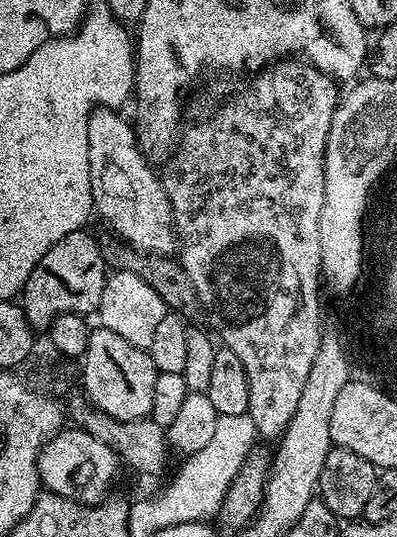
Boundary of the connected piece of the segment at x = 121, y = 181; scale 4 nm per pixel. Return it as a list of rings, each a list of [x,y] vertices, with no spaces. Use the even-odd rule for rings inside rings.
[[[96,108],[93,109],[92,115],[88,117],[88,147],[90,148],[90,188],[92,189],[92,205],[95,213],[100,214],[100,218],[125,242],[128,246],[133,246],[136,250],[141,250],[144,256],[168,256],[168,242],[178,242],[176,237],[176,226],[172,222],[172,205],[168,199],[168,190],[162,183],[156,179],[155,174],[152,172],[153,167],[149,164],[144,154],[136,146],[136,131],[133,123],[128,122],[120,115],[120,112],[113,112],[108,108]]]

